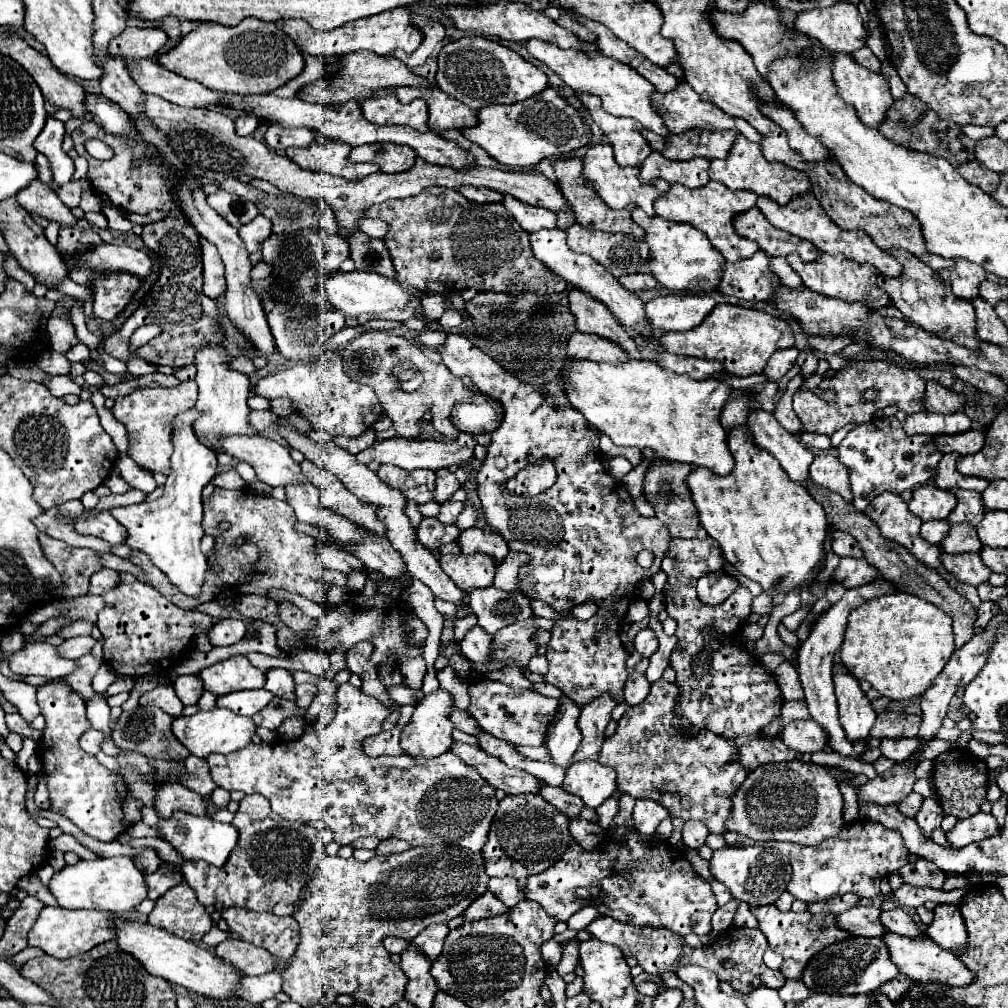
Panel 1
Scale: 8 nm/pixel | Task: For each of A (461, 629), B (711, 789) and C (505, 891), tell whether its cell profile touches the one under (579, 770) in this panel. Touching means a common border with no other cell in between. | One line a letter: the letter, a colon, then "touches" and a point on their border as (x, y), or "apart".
A: apart
B: touches (611, 768)
C: apart

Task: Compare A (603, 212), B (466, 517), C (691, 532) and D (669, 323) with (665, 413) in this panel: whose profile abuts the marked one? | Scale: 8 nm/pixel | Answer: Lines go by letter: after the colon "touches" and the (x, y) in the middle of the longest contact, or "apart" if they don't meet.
A: apart
B: apart
C: touches (675, 461)
D: apart

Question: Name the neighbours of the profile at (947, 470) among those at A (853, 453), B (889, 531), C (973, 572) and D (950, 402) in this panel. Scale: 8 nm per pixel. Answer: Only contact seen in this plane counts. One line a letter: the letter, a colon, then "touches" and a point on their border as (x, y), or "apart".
A: touches (937, 469)
B: apart
C: apart
D: apart

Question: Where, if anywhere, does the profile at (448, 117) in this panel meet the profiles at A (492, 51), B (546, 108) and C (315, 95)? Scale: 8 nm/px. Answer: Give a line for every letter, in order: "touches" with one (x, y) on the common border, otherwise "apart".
A: touches (455, 98)
B: touches (472, 126)
C: touches (414, 87)

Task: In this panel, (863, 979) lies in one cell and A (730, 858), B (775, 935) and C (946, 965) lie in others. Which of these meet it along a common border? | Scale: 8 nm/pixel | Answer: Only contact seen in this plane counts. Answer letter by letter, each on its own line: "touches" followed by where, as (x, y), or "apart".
A: apart
B: touches (820, 952)
C: touches (891, 958)

